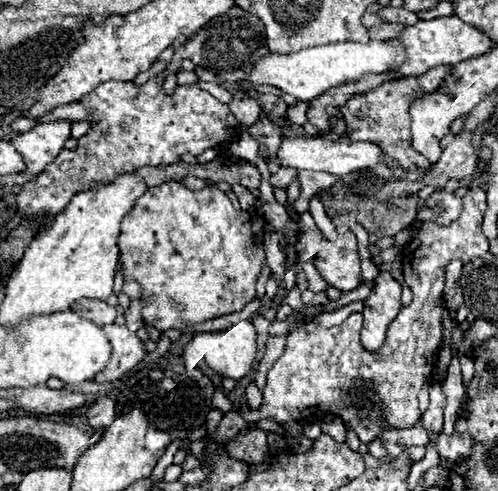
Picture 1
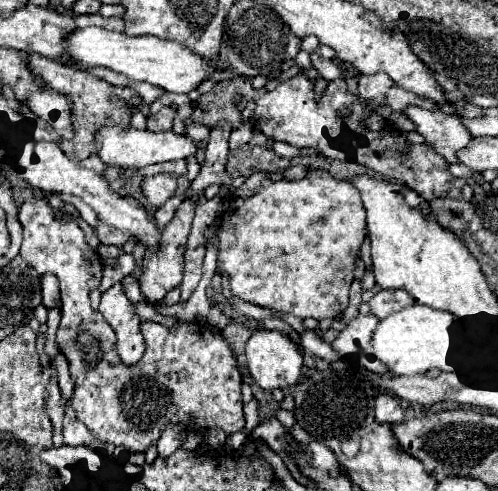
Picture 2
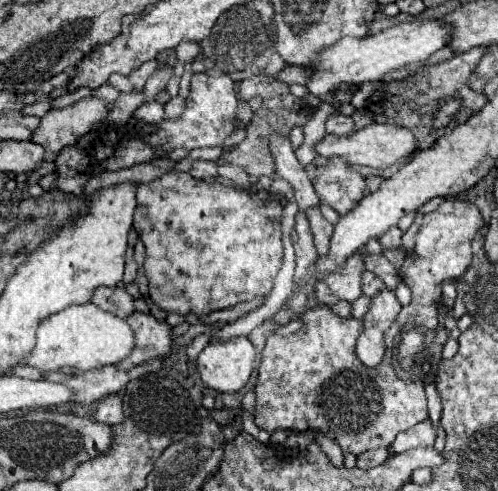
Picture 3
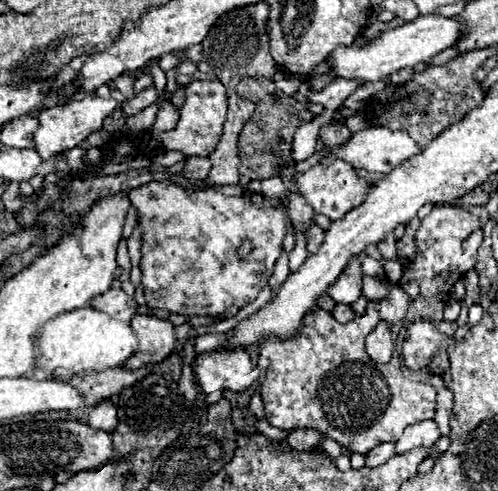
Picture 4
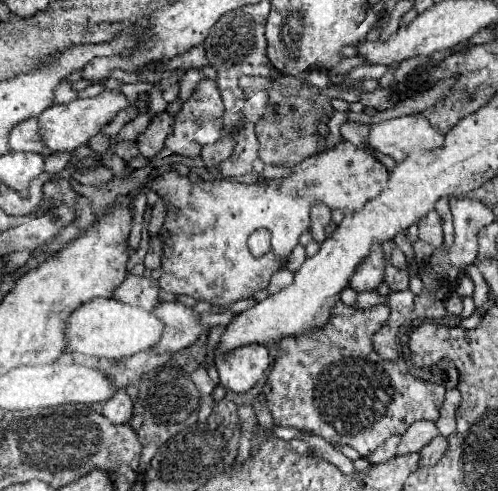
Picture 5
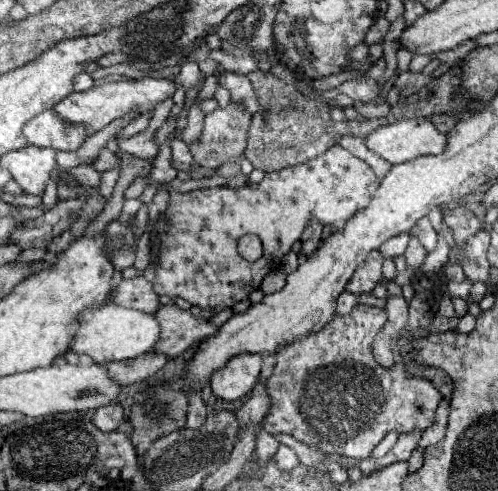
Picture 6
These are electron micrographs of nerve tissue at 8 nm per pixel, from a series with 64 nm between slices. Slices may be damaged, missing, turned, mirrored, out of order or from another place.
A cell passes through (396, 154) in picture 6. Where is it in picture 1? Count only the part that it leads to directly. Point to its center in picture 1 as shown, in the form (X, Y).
(339, 158)

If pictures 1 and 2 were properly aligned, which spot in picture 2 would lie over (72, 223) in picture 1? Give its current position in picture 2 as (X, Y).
(416, 215)

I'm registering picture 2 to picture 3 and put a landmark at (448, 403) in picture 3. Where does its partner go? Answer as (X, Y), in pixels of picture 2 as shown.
(49, 403)

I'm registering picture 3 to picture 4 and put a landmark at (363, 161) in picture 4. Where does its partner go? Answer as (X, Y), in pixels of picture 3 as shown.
(370, 157)

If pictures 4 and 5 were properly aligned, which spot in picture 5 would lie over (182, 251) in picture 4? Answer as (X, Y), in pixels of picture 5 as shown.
(198, 241)

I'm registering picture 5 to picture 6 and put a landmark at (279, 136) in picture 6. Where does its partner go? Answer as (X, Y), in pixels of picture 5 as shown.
(288, 130)

